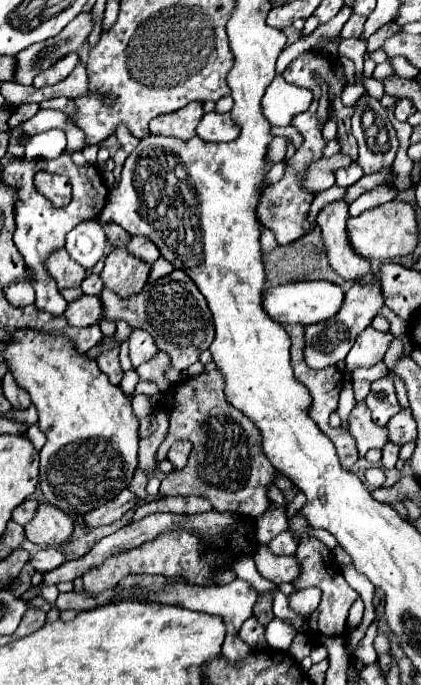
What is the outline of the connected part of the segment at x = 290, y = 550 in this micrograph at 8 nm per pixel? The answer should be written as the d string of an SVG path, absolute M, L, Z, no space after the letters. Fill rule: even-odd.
M291 531L279 533L279 535L269 543L269 549L271 549L275 555L295 555L295 553L297 553L297 547L299 547L299 539L293 537Z

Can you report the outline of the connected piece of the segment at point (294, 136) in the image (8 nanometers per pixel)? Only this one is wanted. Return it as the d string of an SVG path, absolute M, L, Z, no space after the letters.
M291 125L286 127L271 127L271 133L277 137L277 135L281 135L281 137L285 136L287 138L292 139L293 144L296 149L298 149L303 141L301 134Z

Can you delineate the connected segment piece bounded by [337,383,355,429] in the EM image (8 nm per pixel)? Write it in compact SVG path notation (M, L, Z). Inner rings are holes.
M345 383L343 391L341 391L341 399L339 399L339 409L337 409L337 415L341 417L343 421L343 429L347 429L347 417L351 413L351 409L355 407L355 397L353 397L353 389L351 389L351 383Z

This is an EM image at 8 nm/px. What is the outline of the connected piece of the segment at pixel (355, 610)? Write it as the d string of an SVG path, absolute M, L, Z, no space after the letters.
M358 598L351 609L347 618L347 626L350 630L354 629L362 620L364 614L364 604L361 598Z

